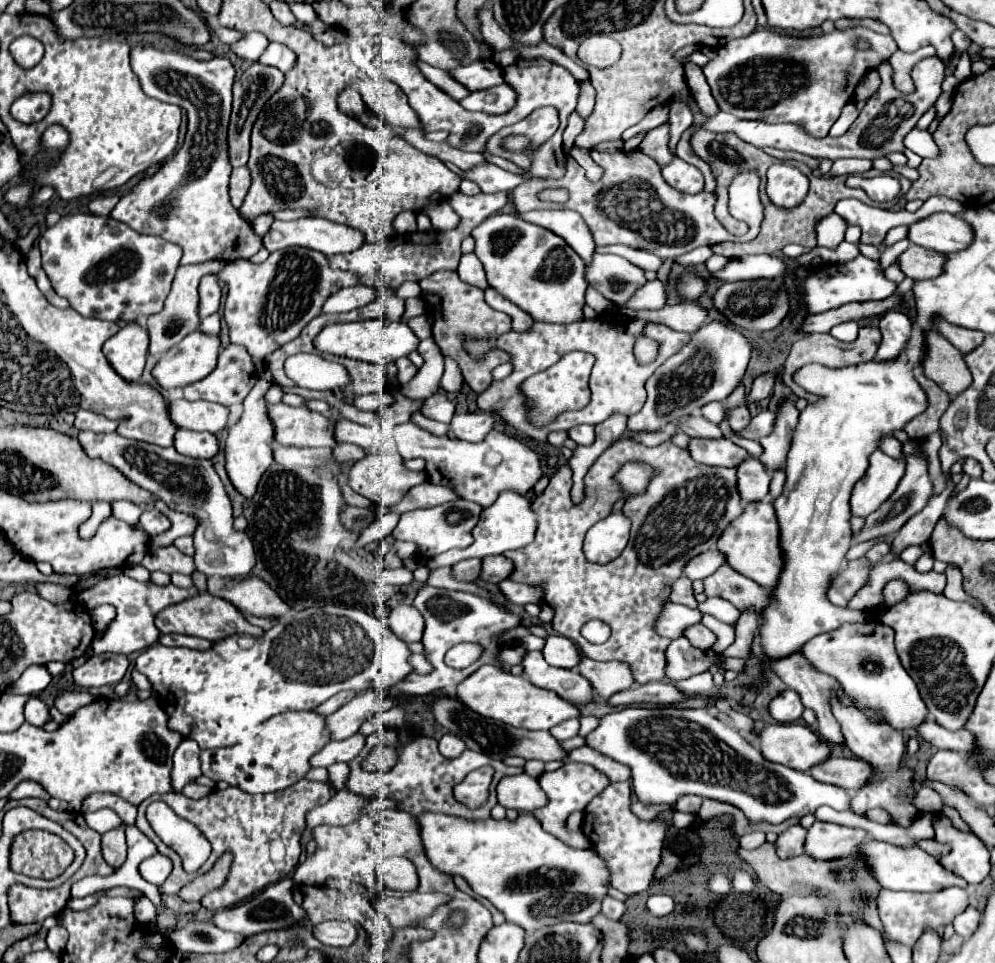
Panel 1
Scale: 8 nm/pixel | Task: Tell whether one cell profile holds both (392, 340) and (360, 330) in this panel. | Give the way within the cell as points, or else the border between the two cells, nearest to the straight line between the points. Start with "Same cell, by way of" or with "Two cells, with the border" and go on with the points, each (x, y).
Same cell, by way of (376, 336)

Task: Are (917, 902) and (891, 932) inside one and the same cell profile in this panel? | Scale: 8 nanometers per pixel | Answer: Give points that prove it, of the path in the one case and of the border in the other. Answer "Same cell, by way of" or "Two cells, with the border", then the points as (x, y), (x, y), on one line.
Same cell, by way of (901, 913)

